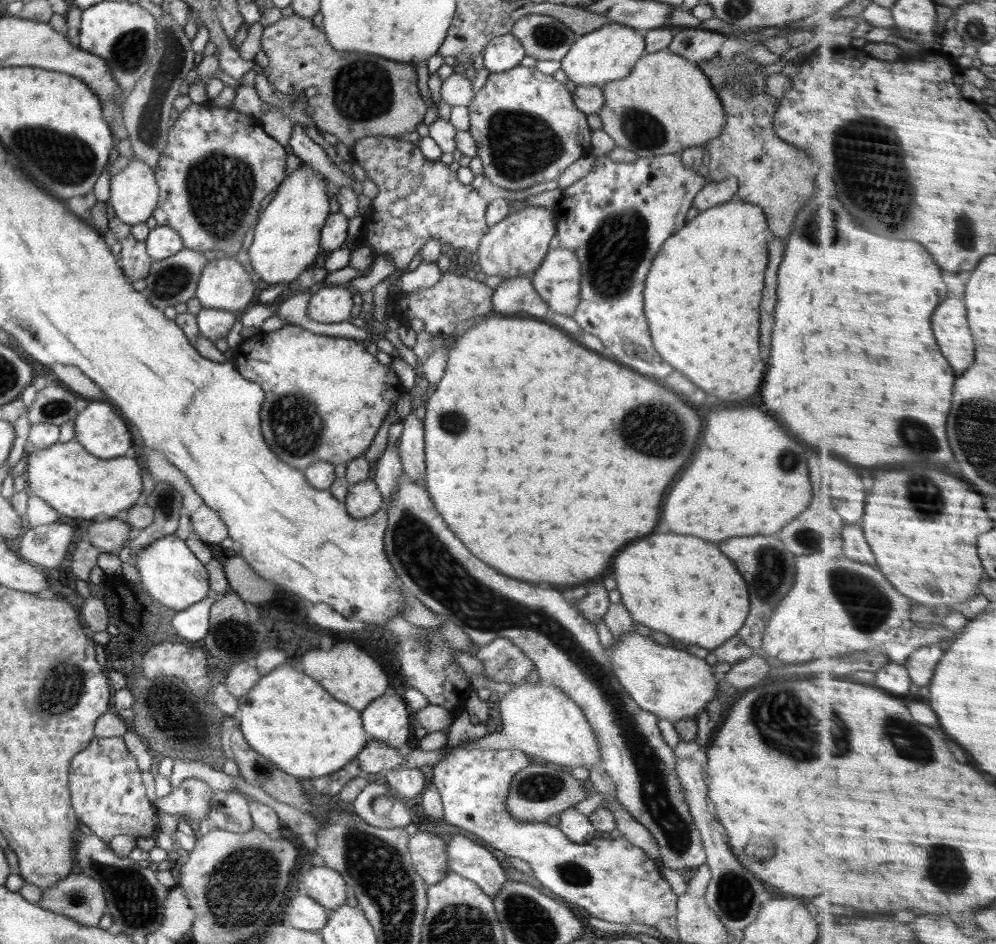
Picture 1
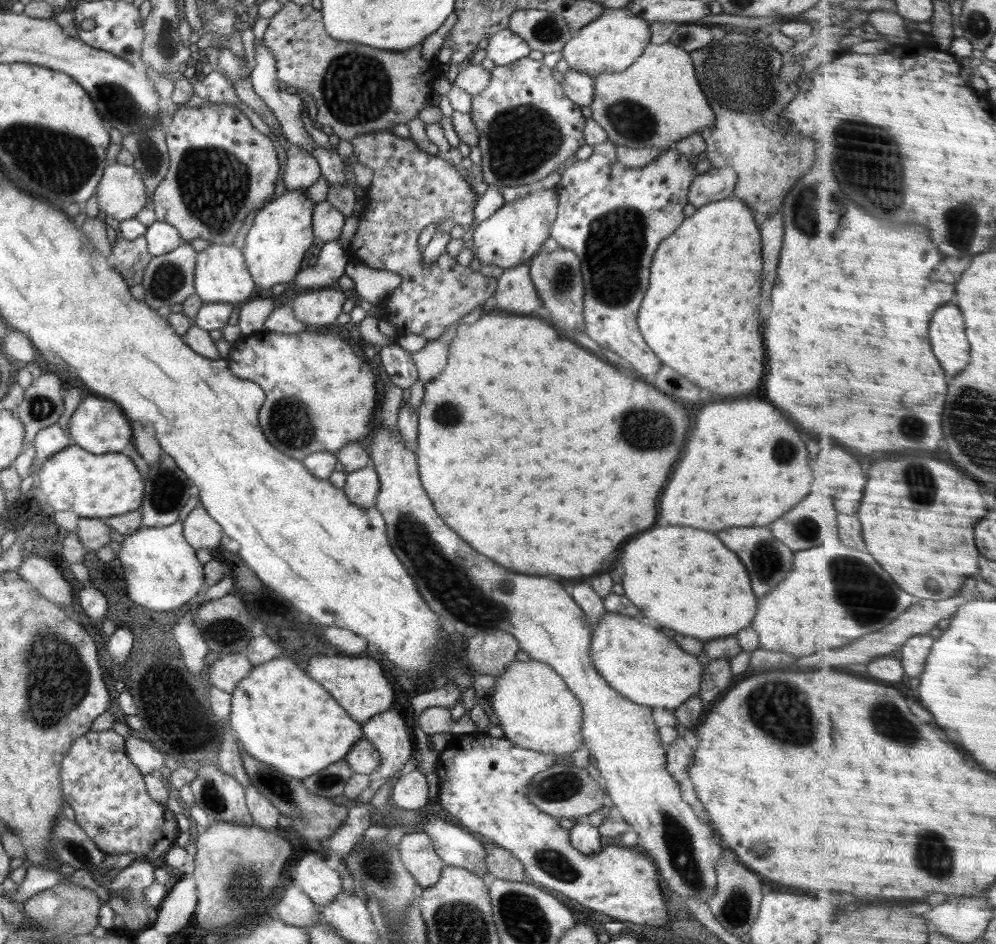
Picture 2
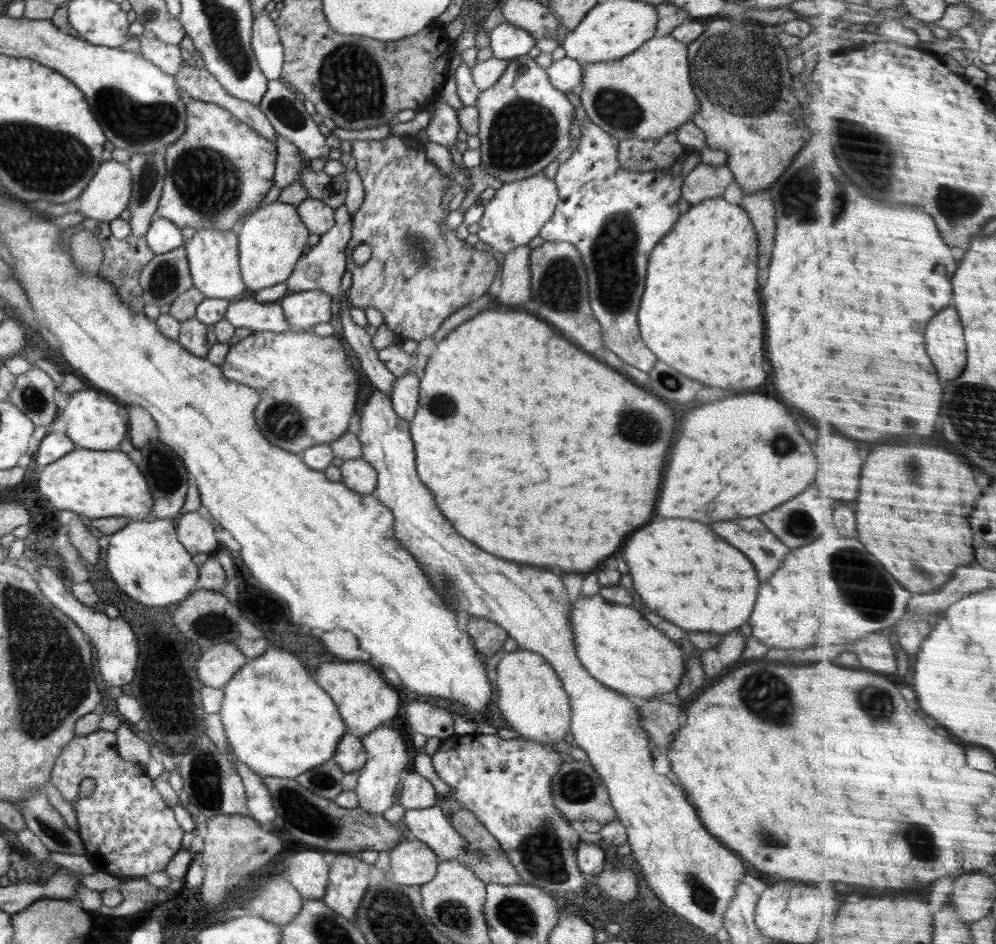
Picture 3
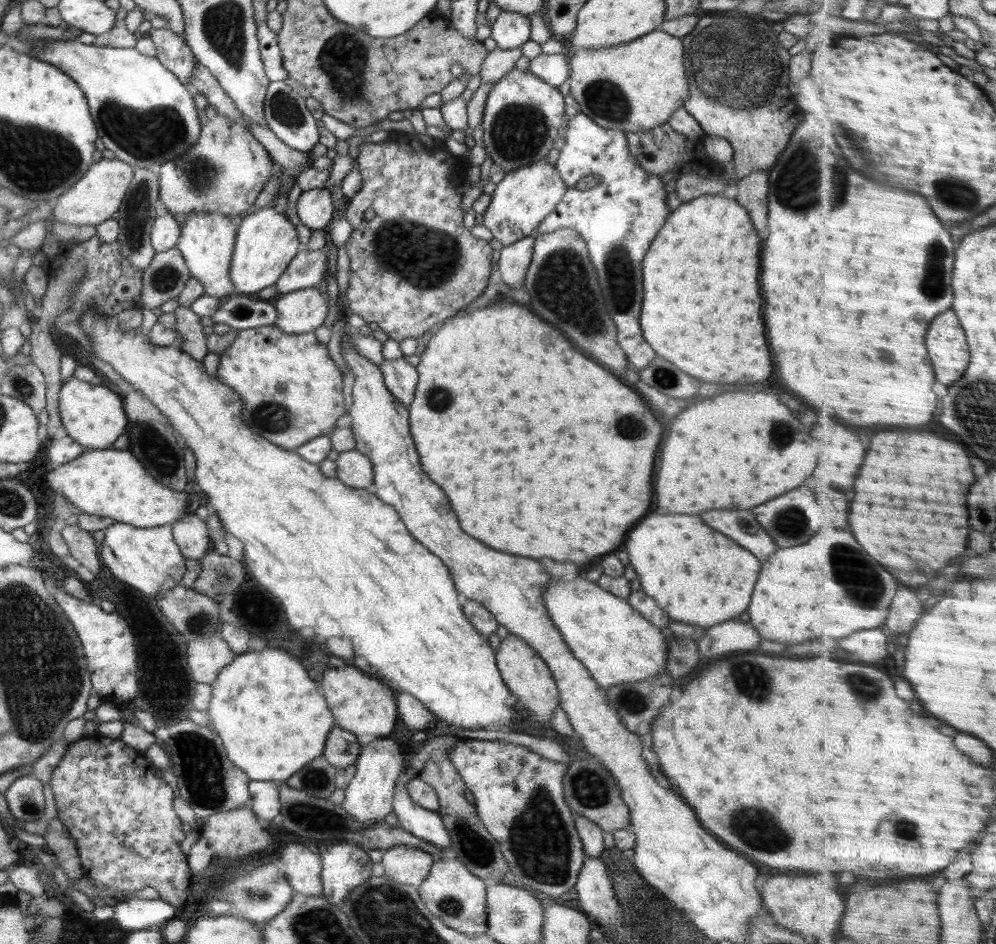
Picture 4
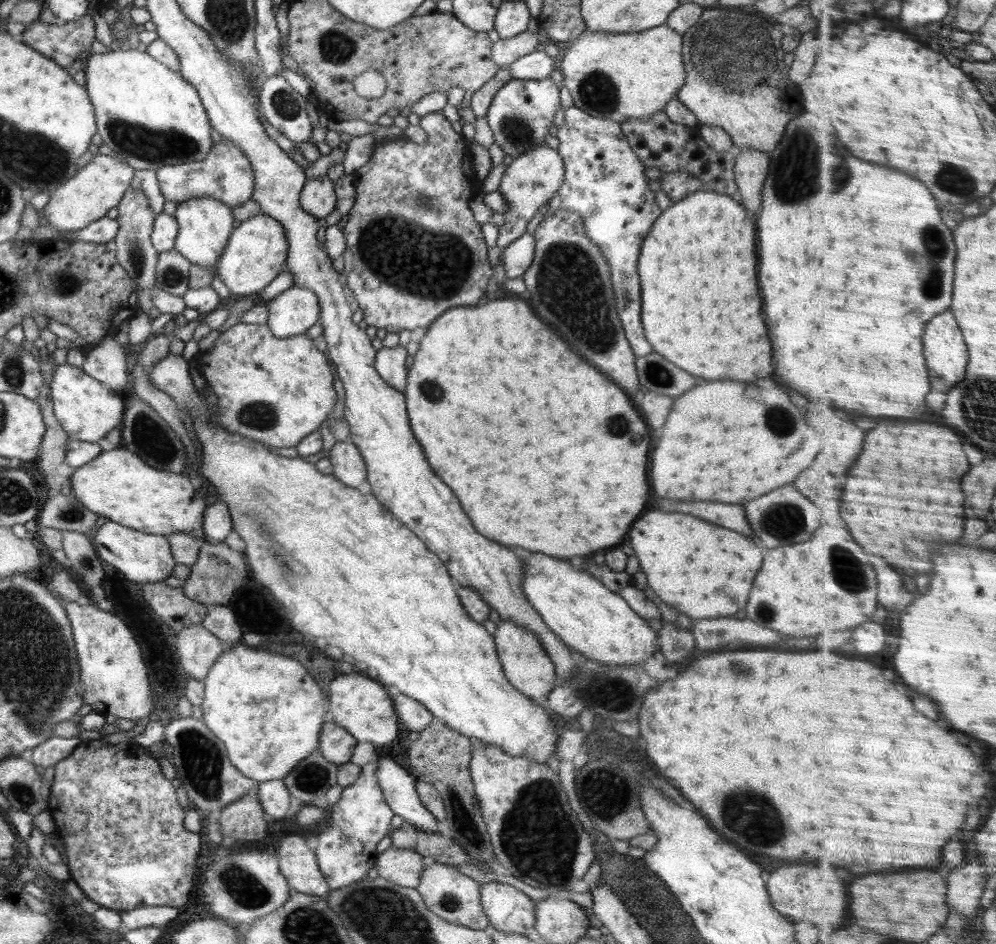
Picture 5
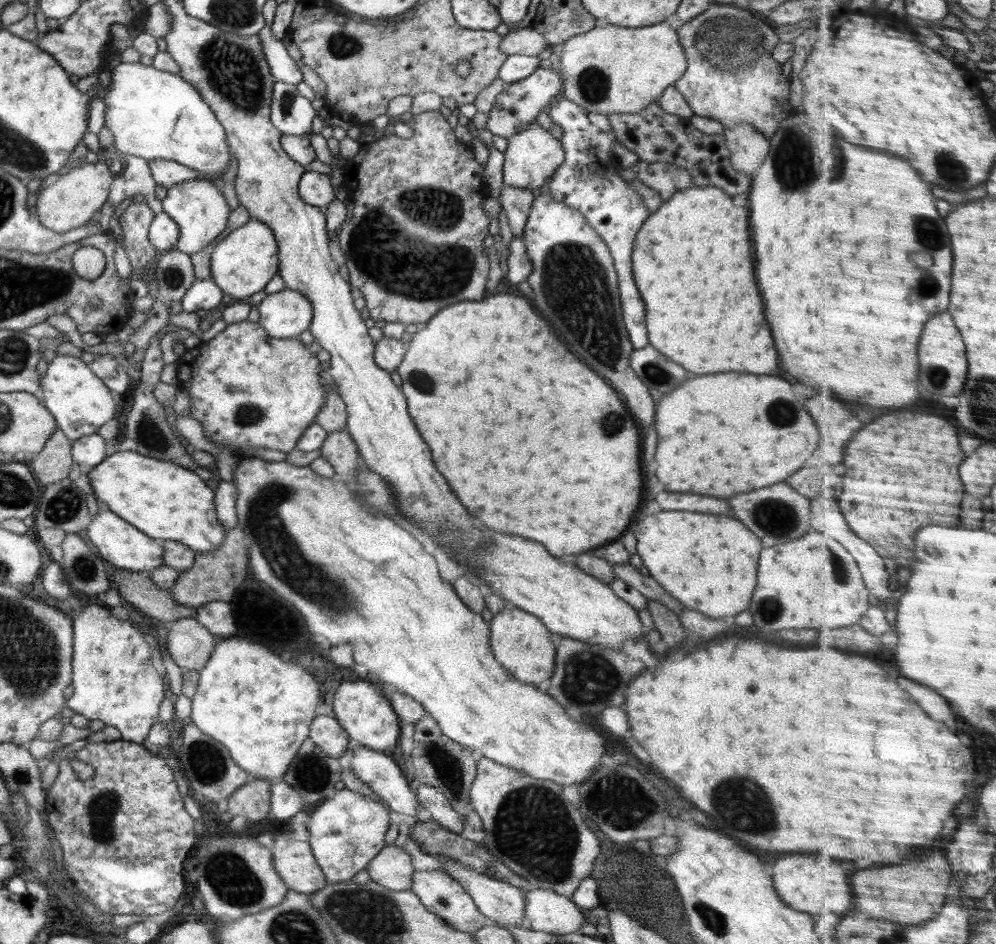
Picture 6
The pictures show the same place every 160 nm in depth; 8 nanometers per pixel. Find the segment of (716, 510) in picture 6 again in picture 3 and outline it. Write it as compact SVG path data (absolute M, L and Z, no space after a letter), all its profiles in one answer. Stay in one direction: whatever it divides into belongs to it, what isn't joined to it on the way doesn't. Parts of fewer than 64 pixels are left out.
M734 518L728 522L714 522L710 524L710 528L734 548L742 550L746 558L750 558L760 582L770 578L770 574L780 568L790 551L758 518Z

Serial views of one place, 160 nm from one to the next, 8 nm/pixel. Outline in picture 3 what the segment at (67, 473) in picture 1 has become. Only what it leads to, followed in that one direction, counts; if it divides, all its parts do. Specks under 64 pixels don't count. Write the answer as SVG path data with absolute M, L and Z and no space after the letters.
M77 447L47 464L40 474L39 488L54 508L72 510L84 518L124 517L151 519L154 500L143 474L127 454L119 450L99 451Z

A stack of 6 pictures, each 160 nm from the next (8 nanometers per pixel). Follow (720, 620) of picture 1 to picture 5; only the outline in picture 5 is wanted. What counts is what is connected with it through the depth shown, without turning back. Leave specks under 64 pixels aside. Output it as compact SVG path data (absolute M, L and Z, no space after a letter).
M648 512L640 520L634 522L632 530L628 532L630 544L634 548L636 558L640 560L640 575L642 572L648 578L648 587L652 588L662 602L676 608L678 612L690 618L720 618L732 616L740 612L752 590L752 582L762 566L762 552L760 548L746 536L740 536L732 530L708 524L700 518L690 514L678 512Z

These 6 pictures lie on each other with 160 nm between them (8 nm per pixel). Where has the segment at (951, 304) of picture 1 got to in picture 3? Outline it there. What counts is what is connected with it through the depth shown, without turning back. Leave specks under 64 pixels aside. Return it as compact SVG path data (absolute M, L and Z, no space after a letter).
M946 308L928 326L928 350L942 378L954 380L964 374L968 366L968 344L956 308Z

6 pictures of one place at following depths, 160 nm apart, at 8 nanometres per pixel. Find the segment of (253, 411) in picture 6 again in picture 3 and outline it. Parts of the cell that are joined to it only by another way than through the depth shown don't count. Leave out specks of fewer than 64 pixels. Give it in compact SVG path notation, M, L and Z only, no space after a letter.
M290 330L286 332L251 331L250 336L234 342L229 348L224 364L220 366L224 376L231 381L250 386L260 394L260 402L254 411L258 428L266 440L292 454L319 444L330 444L340 438L353 425L350 420L358 400L358 375L352 366L346 365L346 353L342 341L334 335L322 337L312 330Z

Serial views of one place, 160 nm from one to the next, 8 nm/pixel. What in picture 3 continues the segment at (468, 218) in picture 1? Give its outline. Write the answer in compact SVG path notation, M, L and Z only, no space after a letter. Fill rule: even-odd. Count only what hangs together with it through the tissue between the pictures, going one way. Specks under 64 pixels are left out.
M390 134L380 140L352 140L351 155L356 158L355 170L362 179L365 197L362 206L351 215L351 239L345 248L347 272L352 275L351 289L347 292L349 303L362 310L376 308L397 336L417 343L425 338L437 338L446 318L488 292L498 268L494 251L474 249L466 240L458 239L455 230L441 228L450 214L449 209L442 209L450 181L426 158L424 143L418 137ZM359 244L368 244L372 250L370 259L362 265L352 259L352 251Z

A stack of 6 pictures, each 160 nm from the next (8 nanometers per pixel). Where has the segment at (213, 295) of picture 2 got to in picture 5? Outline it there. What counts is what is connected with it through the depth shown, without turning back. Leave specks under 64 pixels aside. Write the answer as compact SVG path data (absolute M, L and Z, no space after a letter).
M198 196L177 203L177 209L174 214L177 223L179 224L178 234L175 238L175 249L184 258L187 258L191 264L205 266L213 270L213 279L209 284L220 296L220 304L216 309L222 308L222 305L241 300L241 295L234 294L222 281L217 273L217 262L223 250L226 248L226 243L233 231L232 224L235 218L233 217L233 209L228 205L220 202L217 198L211 196Z

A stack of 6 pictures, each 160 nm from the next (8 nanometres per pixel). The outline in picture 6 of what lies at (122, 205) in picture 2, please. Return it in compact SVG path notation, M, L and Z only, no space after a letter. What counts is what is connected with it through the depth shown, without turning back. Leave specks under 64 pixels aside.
M109 162L86 163L60 176L57 182L37 192L36 210L39 221L50 230L65 233L73 228L87 224L91 218L106 207L109 188L114 178Z

